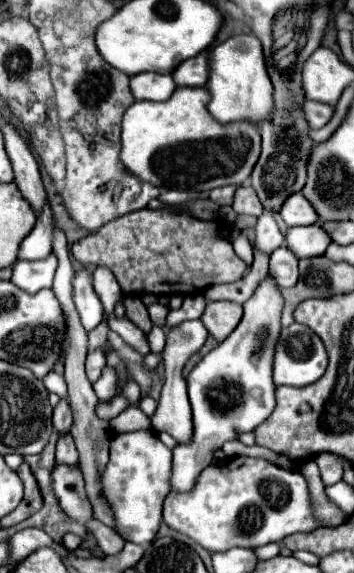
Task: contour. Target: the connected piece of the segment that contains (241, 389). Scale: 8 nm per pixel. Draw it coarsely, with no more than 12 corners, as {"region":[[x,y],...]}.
{"region":[[266,277],[188,375],[194,433],[172,449],[190,493],[214,453],[274,411],[284,301]]}

